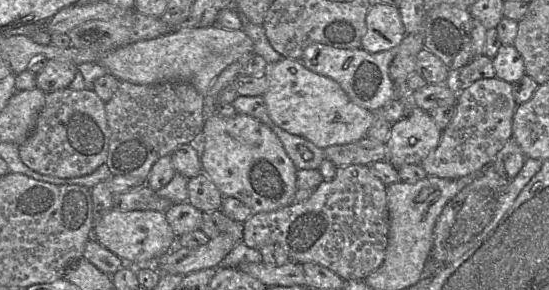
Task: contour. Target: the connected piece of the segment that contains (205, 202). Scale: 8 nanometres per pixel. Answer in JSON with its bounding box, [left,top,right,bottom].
[188,173,223,212]

